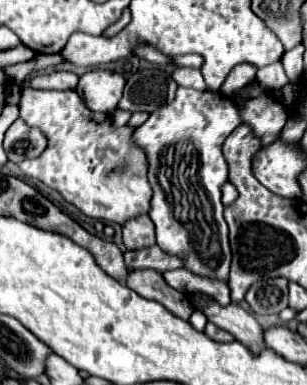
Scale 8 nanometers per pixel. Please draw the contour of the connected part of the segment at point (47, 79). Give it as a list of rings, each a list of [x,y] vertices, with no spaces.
[[[52,72],[52,74],[42,74],[34,76],[32,80],[24,82],[22,86],[34,86],[34,88],[54,88],[54,90],[74,90],[78,84],[78,76],[72,72]]]

